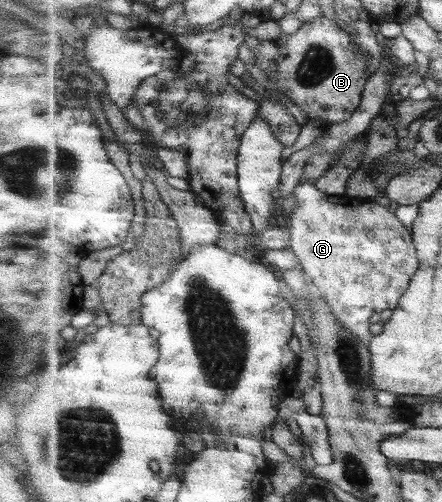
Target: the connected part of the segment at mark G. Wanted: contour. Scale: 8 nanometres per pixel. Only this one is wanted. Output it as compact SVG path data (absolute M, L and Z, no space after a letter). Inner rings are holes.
M302 178L300 183L296 186L293 195L297 204L289 213L290 248L296 254L300 266L303 267L310 282L321 291L321 297L323 297L325 303L331 307L333 315L335 315L335 317L341 321L341 324L349 330L351 334L355 335L357 339L361 339L361 341L364 342L371 341L371 332L369 332L371 322L369 322L369 318L371 318L373 314L383 312L383 310L395 312L400 304L401 298L405 295L405 292L407 292L409 284L411 284L411 280L413 280L413 276L420 268L420 257L416 251L416 244L412 237L412 231L397 218L397 215L393 211L390 212L385 206L381 206L381 204L377 204L377 202L367 197L361 199L359 197L349 197L345 194L329 195L326 192L321 192L321 189L317 188L315 180L313 179Z

